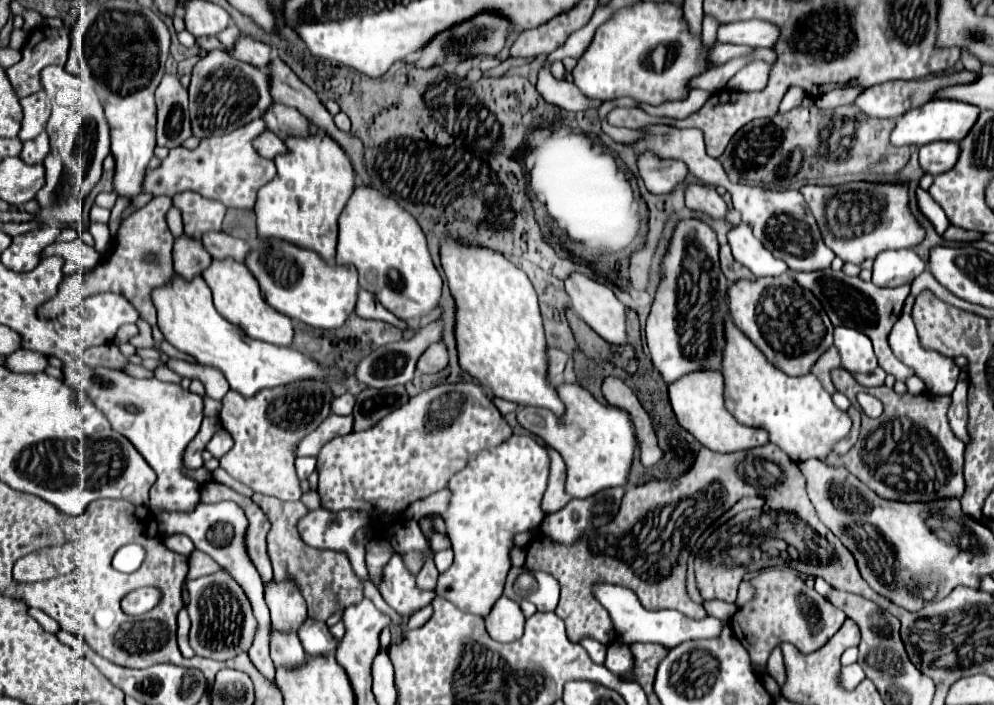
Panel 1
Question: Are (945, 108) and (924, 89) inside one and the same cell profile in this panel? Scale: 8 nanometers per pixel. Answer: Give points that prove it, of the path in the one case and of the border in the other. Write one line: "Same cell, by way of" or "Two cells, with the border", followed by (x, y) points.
Two cells, with the border (895, 118), (901, 117), (908, 111), (917, 109), (935, 98)

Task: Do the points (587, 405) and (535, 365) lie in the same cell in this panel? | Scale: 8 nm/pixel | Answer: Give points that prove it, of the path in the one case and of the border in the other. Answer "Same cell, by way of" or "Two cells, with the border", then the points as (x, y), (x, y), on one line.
Two cells, with the border (519, 406), (546, 408), (557, 416), (563, 415), (565, 411), (564, 402), (556, 393), (555, 386)

